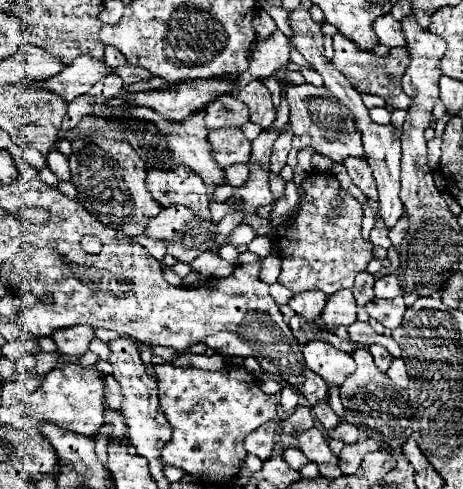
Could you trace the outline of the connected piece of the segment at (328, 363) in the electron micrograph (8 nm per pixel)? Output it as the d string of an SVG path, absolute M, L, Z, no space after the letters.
M307 342L303 348L303 356L307 366L317 372L323 380L327 380L329 384L343 384L343 380L355 372L355 362L349 354L333 348L327 342Z

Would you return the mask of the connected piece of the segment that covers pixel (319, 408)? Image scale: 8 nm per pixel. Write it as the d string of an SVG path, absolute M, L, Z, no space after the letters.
M319 402L317 406L313 406L313 416L321 422L321 426L323 426L325 430L331 430L331 428L335 428L335 426L339 424L337 414L335 414L335 412L331 410L331 406L325 404L325 402Z

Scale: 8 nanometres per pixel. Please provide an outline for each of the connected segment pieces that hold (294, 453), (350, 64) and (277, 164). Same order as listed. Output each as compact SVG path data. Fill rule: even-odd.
M287 448L285 450L285 460L287 460L287 464L291 466L291 468L295 468L295 470L299 470L303 464L307 464L309 460L307 460L307 456L303 456L303 452L299 452L299 448Z
M335 34L333 36L333 50L335 50L335 54L333 54L331 64L339 72L343 72L343 76L347 76L347 80L351 82L351 86L357 92L381 96L393 108L407 110L411 106L411 100L407 100L407 94L401 88L401 76L403 76L405 68L409 66L409 52L407 52L407 48L393 48L387 56L379 58L373 52L361 52L361 50L357 50L357 46L351 40L347 40L341 34Z
M287 131L283 136L279 136L275 140L275 146L270 157L270 170L275 174L280 174L283 166L286 165L287 155L291 150L291 141L293 138L293 132Z

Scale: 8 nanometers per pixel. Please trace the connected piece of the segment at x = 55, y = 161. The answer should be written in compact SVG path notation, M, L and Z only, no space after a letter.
M57 148L49 152L47 162L49 162L49 170L51 170L61 182L69 182L69 180L71 180L71 172L69 172L67 158L65 158Z

